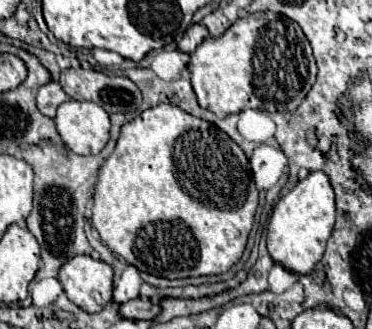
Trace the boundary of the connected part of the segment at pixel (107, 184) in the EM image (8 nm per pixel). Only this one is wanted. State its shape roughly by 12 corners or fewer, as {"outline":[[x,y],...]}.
{"outline":[[179,106],[121,128],[93,228],[163,278],[243,256],[237,142]]}

